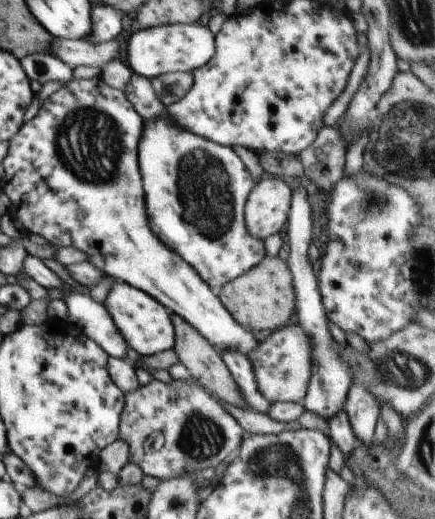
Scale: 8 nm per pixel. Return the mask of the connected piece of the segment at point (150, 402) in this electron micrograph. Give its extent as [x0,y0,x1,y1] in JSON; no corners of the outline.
[119,379,243,480]

